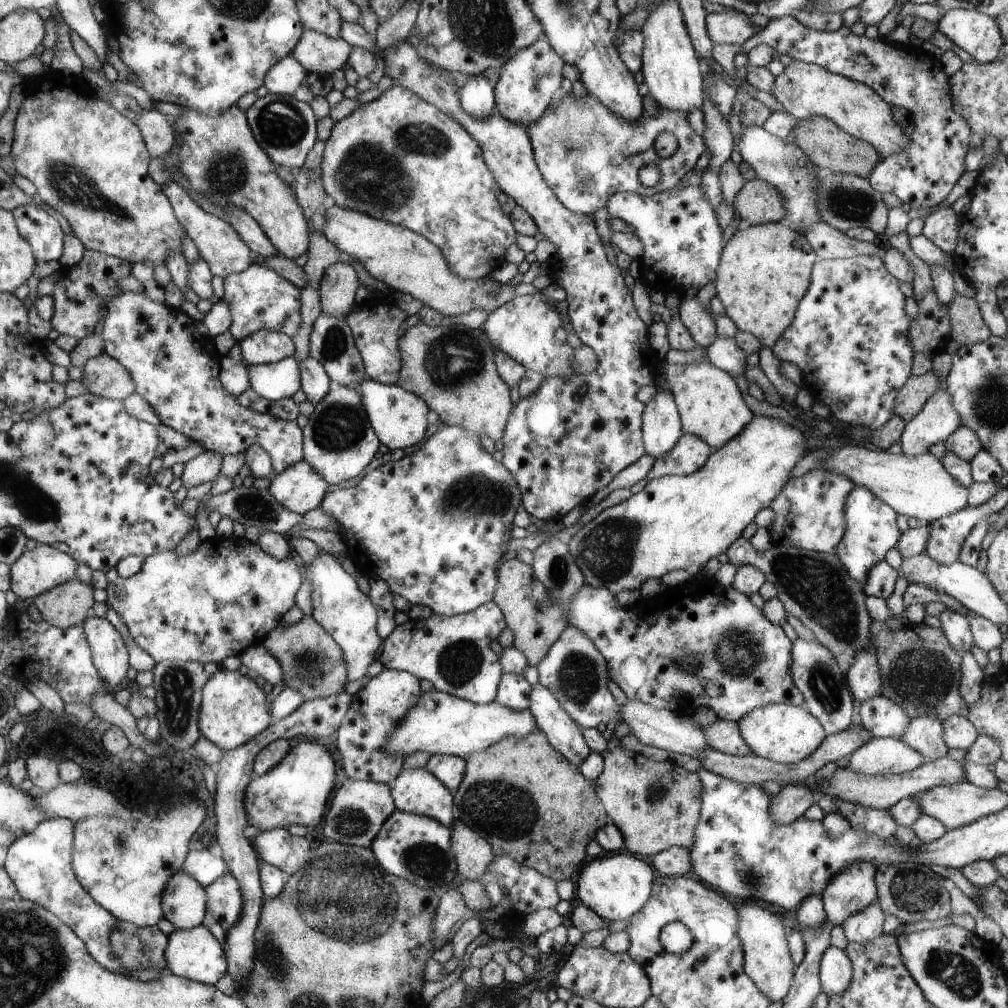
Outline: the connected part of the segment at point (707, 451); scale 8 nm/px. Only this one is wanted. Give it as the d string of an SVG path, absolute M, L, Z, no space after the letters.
M684 433L669 454L656 458L648 480L664 475L689 475L699 471L715 452L703 437Z

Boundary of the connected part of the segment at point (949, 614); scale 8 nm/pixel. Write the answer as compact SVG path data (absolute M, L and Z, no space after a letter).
M944 610L940 614L940 622L952 648L955 648L956 652L960 654L970 652L976 642L974 642L974 634L972 634L970 623L966 617L956 611Z

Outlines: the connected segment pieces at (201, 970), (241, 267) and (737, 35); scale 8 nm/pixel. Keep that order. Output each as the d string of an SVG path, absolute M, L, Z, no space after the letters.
M204 925L190 928L190 930L176 930L169 935L167 948L167 972L180 978L199 982L200 984L216 984L227 972L226 950L212 935L209 927Z
M168 182L168 184L164 184L163 188L174 206L175 215L183 224L183 228L187 230L188 236L196 244L199 254L210 267L210 272L213 276L226 278L230 275L240 274L240 272L247 271L248 267L255 263L257 255L247 242L243 240L243 237L232 228L232 224L228 224L216 215L204 211L186 193L184 187L177 182Z
M709 9L705 24L715 44L743 44L756 34L750 16L736 10Z

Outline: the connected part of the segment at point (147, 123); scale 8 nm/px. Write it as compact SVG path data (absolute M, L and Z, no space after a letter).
M144 108L140 118L135 121L144 128L144 136L148 136L148 146L152 148L151 158L164 156L172 148L174 135L170 132L167 122L164 114Z

